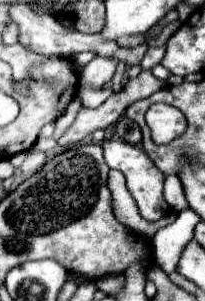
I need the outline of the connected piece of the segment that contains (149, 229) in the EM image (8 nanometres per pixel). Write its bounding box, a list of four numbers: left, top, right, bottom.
[108,173,176,237]

